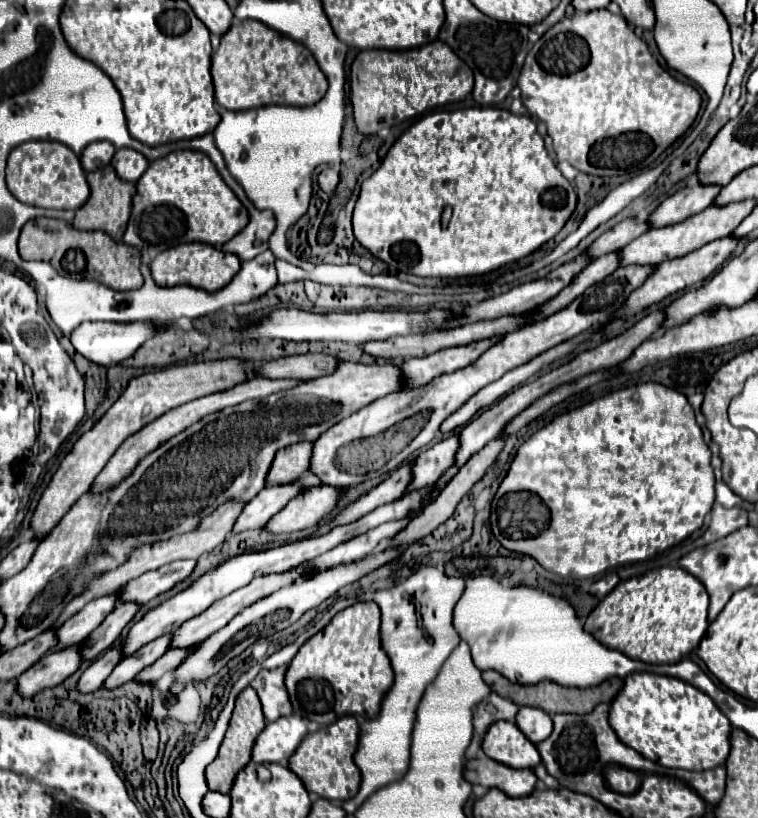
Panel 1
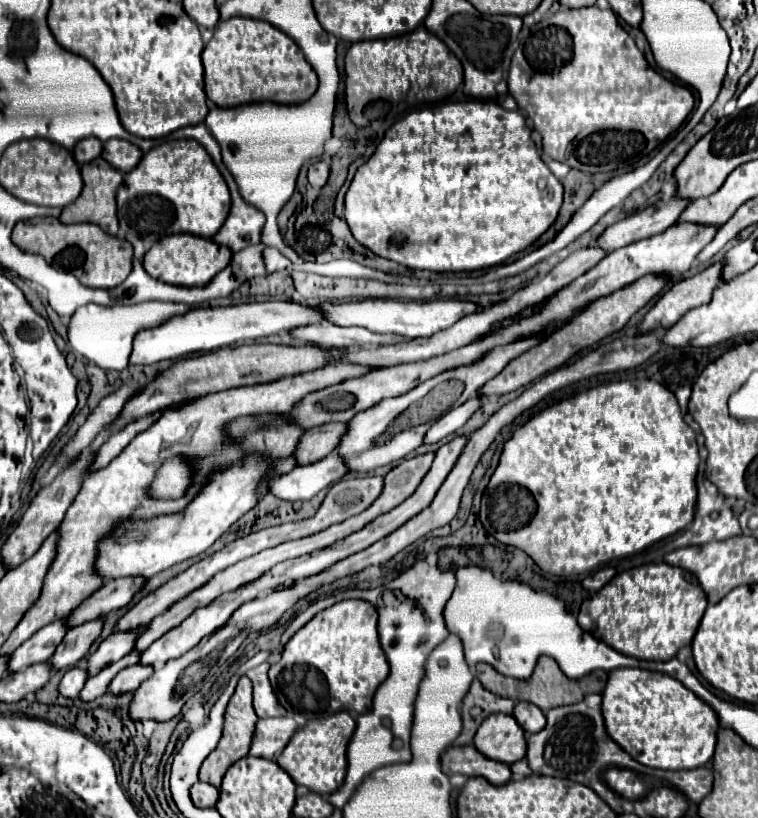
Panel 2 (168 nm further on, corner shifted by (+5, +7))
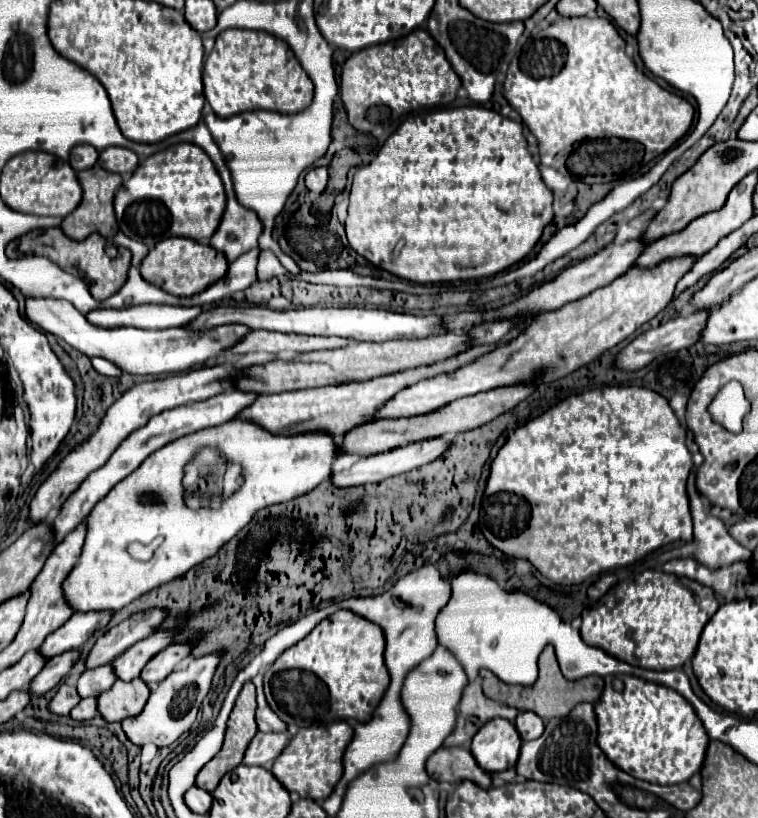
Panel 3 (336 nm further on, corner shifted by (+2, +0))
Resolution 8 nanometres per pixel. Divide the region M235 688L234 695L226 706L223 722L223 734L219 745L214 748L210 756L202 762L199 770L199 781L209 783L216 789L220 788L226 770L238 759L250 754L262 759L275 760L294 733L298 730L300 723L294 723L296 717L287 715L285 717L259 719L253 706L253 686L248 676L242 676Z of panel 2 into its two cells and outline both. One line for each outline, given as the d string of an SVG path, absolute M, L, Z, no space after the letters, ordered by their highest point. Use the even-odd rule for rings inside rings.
M242 676L235 688L234 695L226 706L223 722L223 734L219 745L214 748L210 756L202 762L199 770L199 781L209 783L216 789L220 788L226 770L238 759L242 759L249 754L251 739L255 731L255 726L259 720L253 706L253 686L248 676Z
M292 715L259 719L251 739L249 754L262 759L277 759L300 726L300 723L294 723L294 719L296 717Z

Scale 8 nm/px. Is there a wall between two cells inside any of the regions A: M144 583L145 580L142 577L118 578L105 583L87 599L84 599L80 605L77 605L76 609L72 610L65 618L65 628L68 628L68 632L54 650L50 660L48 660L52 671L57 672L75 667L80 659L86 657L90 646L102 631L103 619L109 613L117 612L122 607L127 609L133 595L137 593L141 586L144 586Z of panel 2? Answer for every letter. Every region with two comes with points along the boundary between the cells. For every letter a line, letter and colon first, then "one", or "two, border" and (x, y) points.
A: two, border (103, 618), (88, 620), (78, 626), (68, 628)

